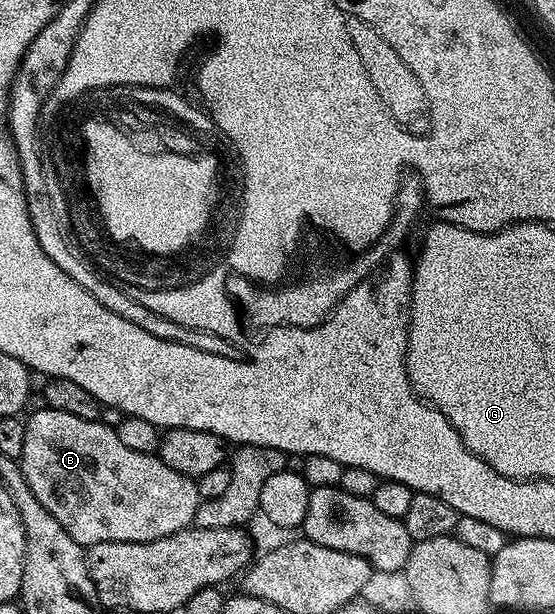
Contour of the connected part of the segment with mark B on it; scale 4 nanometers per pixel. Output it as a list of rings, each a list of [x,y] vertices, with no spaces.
[[[48,407],[40,408],[35,410],[30,417],[24,418],[27,436],[23,439],[23,451],[19,464],[23,478],[26,479],[28,487],[31,487],[32,494],[39,499],[39,503],[43,503],[43,507],[47,507],[47,511],[51,511],[51,516],[62,525],[63,531],[67,531],[67,535],[71,535],[71,539],[75,539],[75,543],[79,543],[83,547],[95,543],[147,543],[155,539],[163,539],[167,535],[178,533],[180,529],[187,529],[193,525],[195,511],[202,502],[194,478],[179,475],[179,471],[171,471],[171,467],[167,467],[167,463],[163,463],[157,453],[144,453],[126,447],[119,439],[116,428],[112,424],[104,425],[104,420],[88,421],[79,419],[79,415],[67,415],[64,411],[55,411]]]

